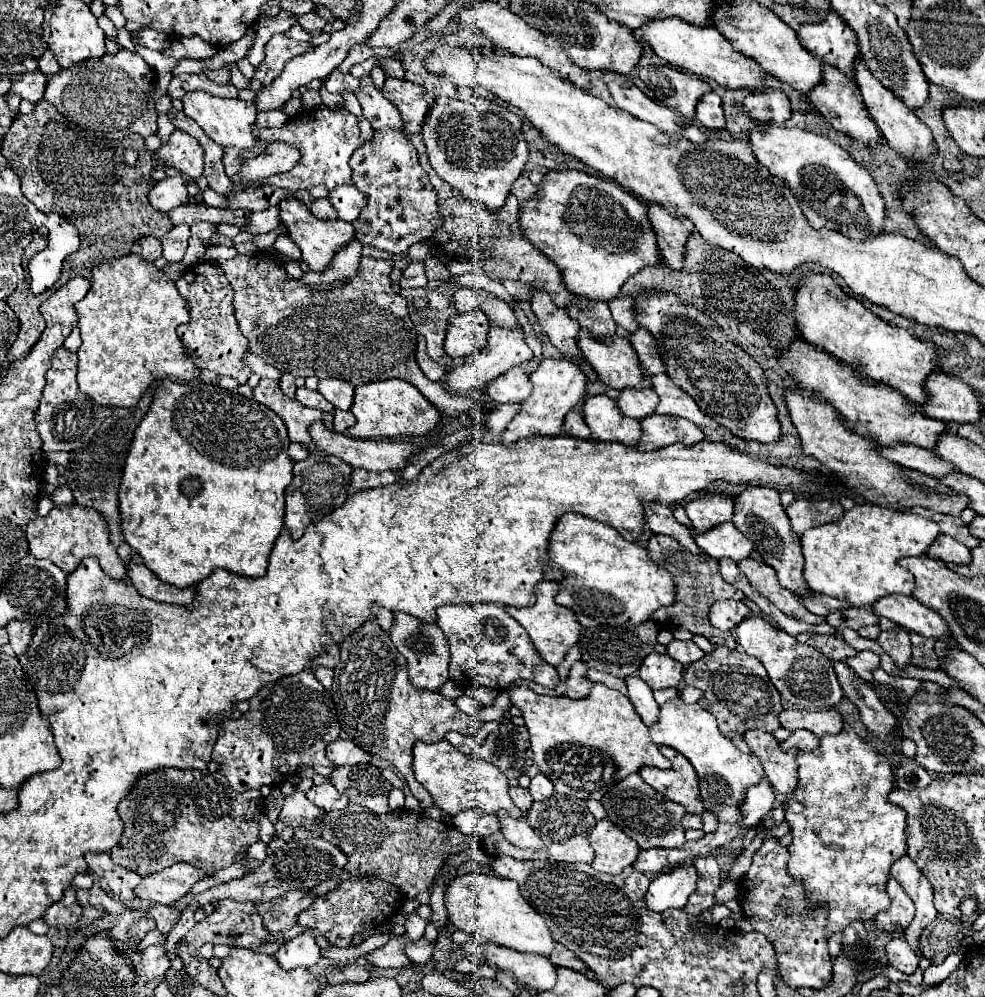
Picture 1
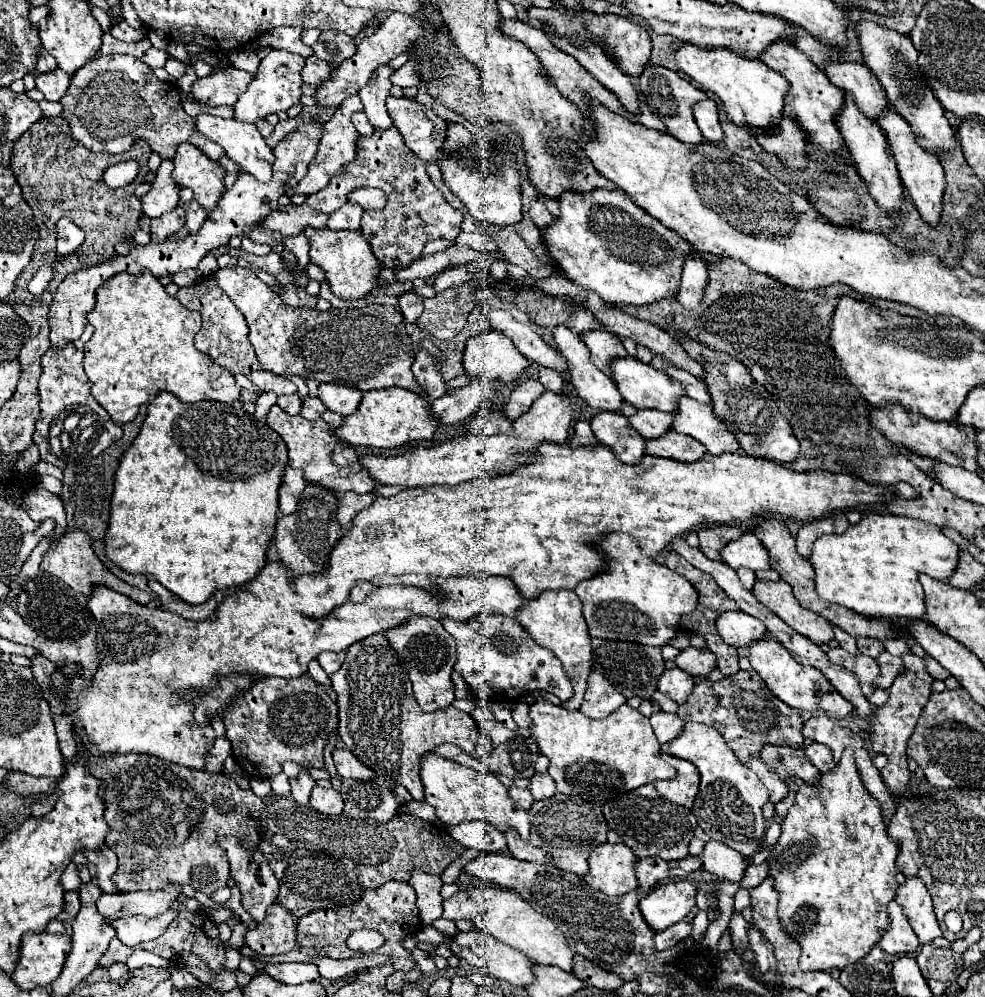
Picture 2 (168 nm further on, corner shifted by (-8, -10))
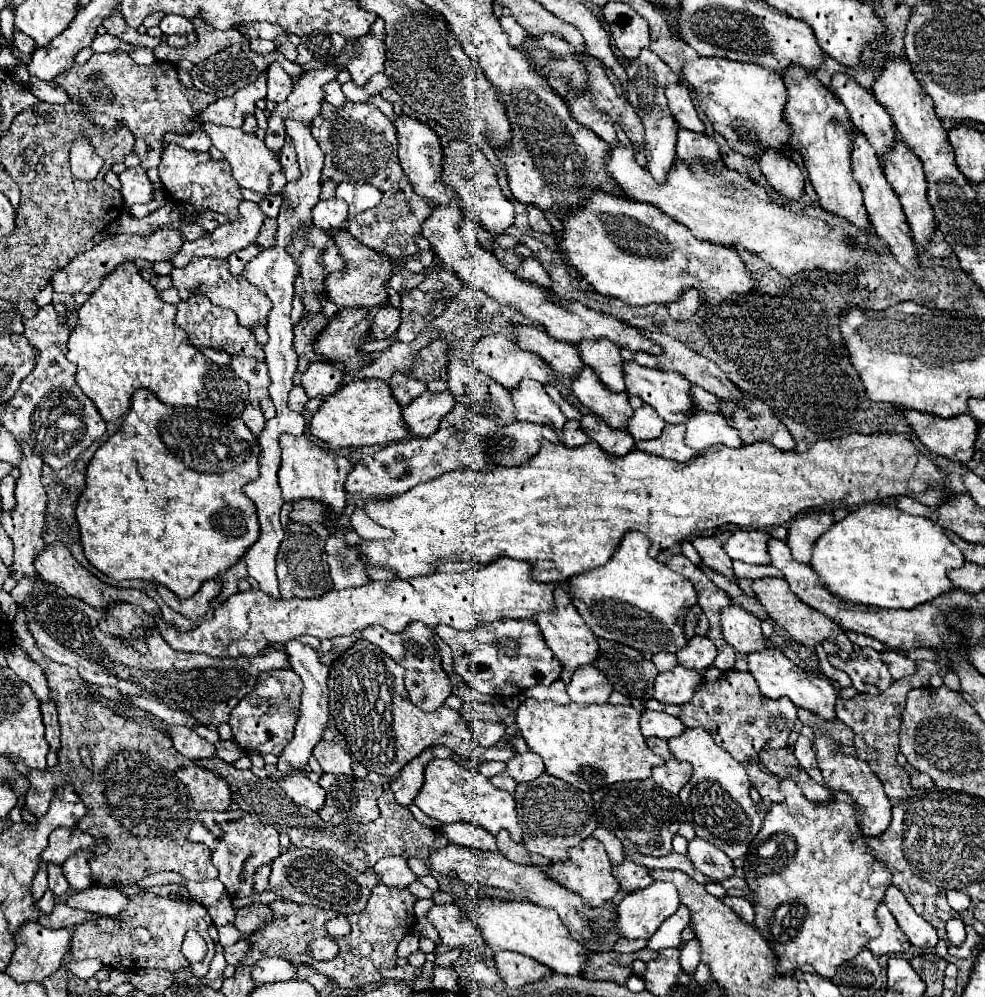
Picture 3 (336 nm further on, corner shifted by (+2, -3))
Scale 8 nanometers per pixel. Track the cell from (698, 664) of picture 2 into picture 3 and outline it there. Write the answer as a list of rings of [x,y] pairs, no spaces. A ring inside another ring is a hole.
[[[695,635],[687,643],[687,647],[683,647],[677,653],[679,665],[683,665],[687,669],[695,669],[699,673],[703,673],[705,669],[709,669],[713,665],[715,657],[717,657],[717,649],[715,649],[713,641],[709,641],[707,637],[701,637],[701,635]]]

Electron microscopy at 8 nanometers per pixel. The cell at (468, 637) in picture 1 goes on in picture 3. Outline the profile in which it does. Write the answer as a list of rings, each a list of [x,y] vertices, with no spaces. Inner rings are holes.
[[[501,619],[473,631],[455,631],[439,625],[435,631],[451,647],[453,671],[481,695],[509,697],[533,685],[551,685],[561,675],[561,663],[549,653],[533,619]]]

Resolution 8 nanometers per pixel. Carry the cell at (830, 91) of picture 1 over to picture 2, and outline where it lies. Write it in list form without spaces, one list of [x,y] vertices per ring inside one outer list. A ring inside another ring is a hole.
[[[845,94],[845,102],[843,102],[843,112],[839,112],[839,120],[837,120],[837,128],[845,140],[845,146],[851,154],[851,158],[855,160],[855,168],[859,172],[859,176],[869,184],[869,192],[875,198],[875,202],[879,204],[879,208],[889,210],[889,212],[897,212],[901,208],[901,198],[903,198],[903,184],[897,176],[895,170],[895,162],[891,160],[891,150],[885,138],[885,132],[881,130],[881,126],[877,124],[877,120],[867,118],[863,112],[859,112],[855,100],[851,94]]]

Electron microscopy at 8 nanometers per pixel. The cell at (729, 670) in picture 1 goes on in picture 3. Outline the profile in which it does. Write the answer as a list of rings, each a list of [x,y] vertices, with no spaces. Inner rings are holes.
[[[729,669],[729,671],[723,673],[723,677],[719,677],[713,683],[705,681],[697,689],[693,699],[689,703],[685,703],[681,709],[683,709],[683,715],[679,719],[683,721],[685,727],[701,727],[701,729],[705,729],[715,739],[715,743],[719,747],[727,749],[747,769],[749,777],[757,777],[753,787],[759,789],[759,795],[761,795],[763,801],[777,803],[777,801],[783,799],[783,793],[779,789],[781,779],[775,777],[775,775],[767,775],[767,773],[763,773],[759,769],[759,753],[765,751],[765,749],[775,749],[775,747],[785,747],[787,745],[787,739],[789,739],[789,735],[793,731],[793,723],[797,721],[797,707],[787,697],[781,697],[777,701],[769,699],[769,697],[761,697],[761,691],[757,689],[757,683],[753,681],[753,675],[749,671],[743,673],[743,671],[737,671],[737,669]],[[761,777],[769,777],[769,781],[771,781],[771,777],[775,777],[775,783],[763,783],[763,781],[759,781]]]

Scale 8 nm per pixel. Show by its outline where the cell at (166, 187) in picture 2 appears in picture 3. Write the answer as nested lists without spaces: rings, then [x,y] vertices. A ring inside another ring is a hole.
[[[131,167],[119,173],[123,205],[131,207],[135,203],[149,203],[153,199],[153,185],[143,167]]]

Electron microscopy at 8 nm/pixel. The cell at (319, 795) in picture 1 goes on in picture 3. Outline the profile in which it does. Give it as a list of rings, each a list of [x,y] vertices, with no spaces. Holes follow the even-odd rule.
[[[289,773],[289,775],[283,775],[277,783],[287,793],[287,797],[293,799],[293,803],[303,805],[311,811],[319,811],[323,807],[325,791],[319,787],[319,783],[313,783],[307,775]]]

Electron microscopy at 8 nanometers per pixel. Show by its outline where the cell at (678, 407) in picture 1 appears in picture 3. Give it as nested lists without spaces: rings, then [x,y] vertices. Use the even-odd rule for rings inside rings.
[[[695,409],[687,417],[685,425],[687,425],[685,443],[697,451],[703,451],[717,443],[721,443],[725,447],[733,447],[733,449],[743,445],[737,429],[733,429],[723,415]]]

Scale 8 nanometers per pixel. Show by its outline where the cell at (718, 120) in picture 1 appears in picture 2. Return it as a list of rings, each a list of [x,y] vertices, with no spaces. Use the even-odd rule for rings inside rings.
[[[707,98],[699,104],[693,106],[693,114],[695,114],[695,122],[703,132],[703,138],[717,144],[723,140],[723,130],[721,130],[721,122],[719,122],[719,110],[717,110],[717,102]]]

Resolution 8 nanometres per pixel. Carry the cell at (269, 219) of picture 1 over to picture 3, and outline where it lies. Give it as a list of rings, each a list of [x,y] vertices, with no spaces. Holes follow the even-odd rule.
[[[323,101],[319,117],[313,119],[309,129],[325,153],[325,167],[321,173],[321,199],[333,197],[333,191],[341,181],[369,183],[383,193],[379,207],[363,211],[349,221],[349,233],[377,253],[385,253],[389,257],[415,255],[415,237],[421,233],[421,223],[431,209],[429,203],[425,203],[411,189],[409,179],[397,161],[397,129],[393,121],[369,103],[345,101],[345,105],[337,109]]]

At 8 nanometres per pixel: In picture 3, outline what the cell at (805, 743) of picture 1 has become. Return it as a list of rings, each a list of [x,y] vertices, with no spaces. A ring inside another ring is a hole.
[[[799,735],[797,743],[795,743],[795,747],[793,747],[793,753],[795,753],[799,765],[801,765],[817,783],[823,783],[823,777],[821,777],[821,773],[819,773],[817,761],[815,761],[815,751],[813,751],[811,741],[809,741],[807,737]]]

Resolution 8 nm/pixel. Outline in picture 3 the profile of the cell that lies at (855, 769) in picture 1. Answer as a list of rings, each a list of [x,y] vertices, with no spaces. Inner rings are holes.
[[[783,779],[781,783],[781,791],[785,793],[785,801],[781,803],[775,803],[767,813],[765,813],[765,821],[763,821],[763,827],[761,831],[757,833],[753,845],[749,845],[749,851],[747,855],[743,857],[743,871],[747,875],[747,885],[749,889],[757,895],[755,901],[753,901],[753,909],[755,909],[755,927],[757,931],[765,937],[765,941],[769,943],[769,947],[773,949],[773,955],[777,959],[777,965],[775,965],[775,973],[777,975],[793,975],[799,967],[803,965],[811,965],[815,969],[817,975],[825,977],[825,979],[831,979],[835,969],[845,963],[845,961],[851,961],[861,949],[867,947],[867,943],[877,937],[877,933],[881,931],[881,925],[877,921],[877,915],[875,915],[875,909],[877,905],[883,901],[883,895],[885,895],[885,889],[891,885],[891,873],[885,865],[881,865],[879,861],[875,861],[875,857],[867,851],[865,847],[865,837],[859,833],[859,827],[857,827],[857,813],[853,809],[853,803],[849,801],[849,797],[845,797],[845,793],[833,793],[835,795],[835,801],[833,803],[813,803],[809,799],[805,799],[805,795],[801,793],[801,789],[797,787],[797,783],[793,779]]]

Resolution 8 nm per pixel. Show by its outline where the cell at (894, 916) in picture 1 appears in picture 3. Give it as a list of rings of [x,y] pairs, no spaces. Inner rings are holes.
[[[881,903],[877,907],[877,917],[881,921],[881,935],[875,937],[873,941],[869,941],[869,951],[873,955],[899,955],[899,953],[907,953],[911,949],[911,943],[905,937],[905,933],[899,929],[895,917],[889,913],[885,903]]]

